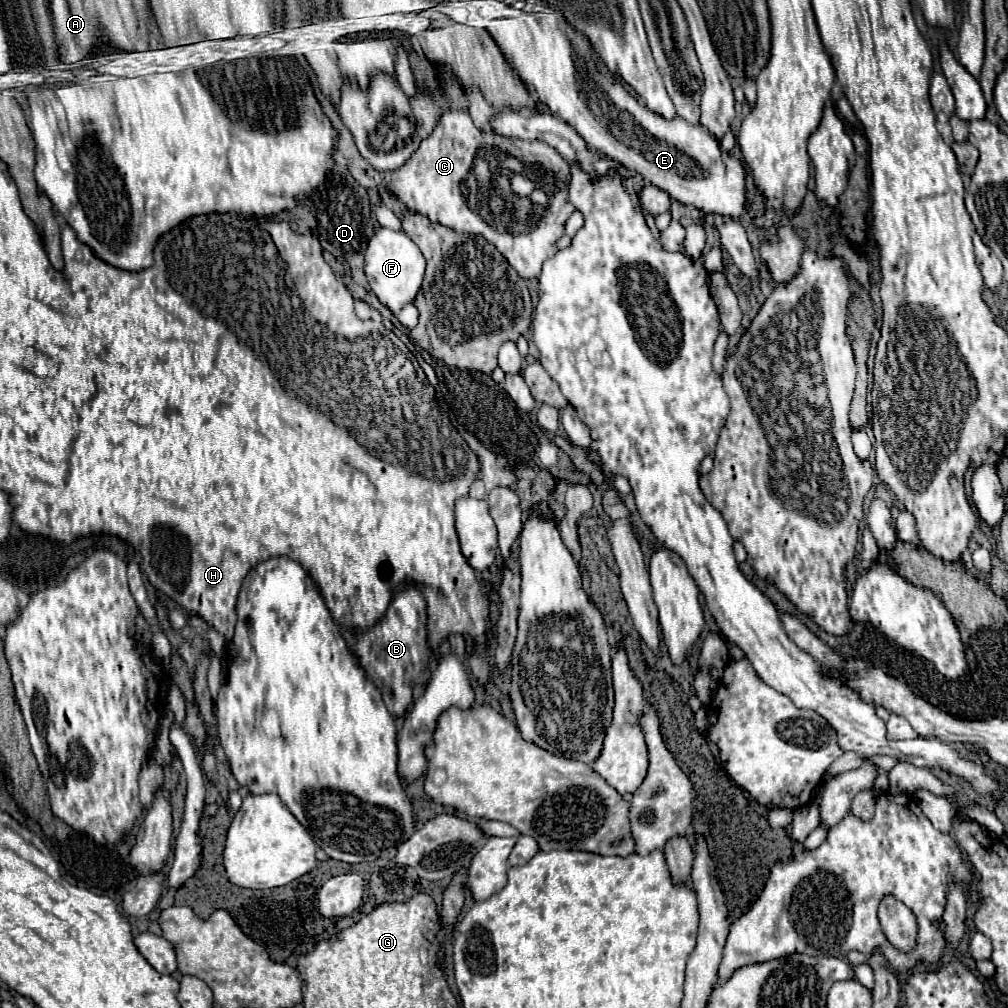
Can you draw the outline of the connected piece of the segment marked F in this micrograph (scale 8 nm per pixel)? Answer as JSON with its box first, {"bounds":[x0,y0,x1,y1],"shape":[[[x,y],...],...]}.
{"bounds":[365,227,425,315],"shape":[[[381,227],[369,241],[365,253],[365,275],[369,279],[371,291],[379,297],[379,301],[387,309],[391,309],[397,315],[397,311],[401,311],[403,305],[415,301],[417,291],[421,289],[423,275],[425,275],[425,257],[405,233],[397,233]]]}

